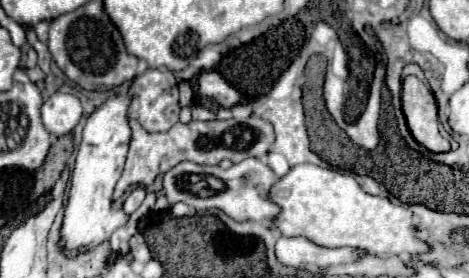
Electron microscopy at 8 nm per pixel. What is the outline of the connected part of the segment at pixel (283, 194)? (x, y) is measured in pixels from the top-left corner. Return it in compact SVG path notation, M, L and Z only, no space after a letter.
M300 164L280 178L270 192L270 200L282 206L276 226L284 236L306 236L314 244L326 248L360 248L374 256L420 256L432 250L430 244L416 236L414 214L408 206L398 206L388 198L366 194L352 174L342 174L314 164Z

